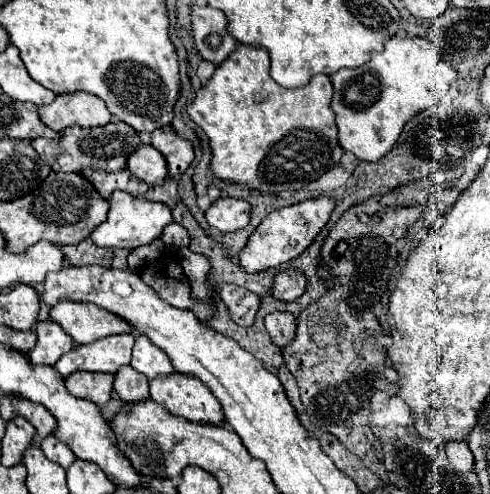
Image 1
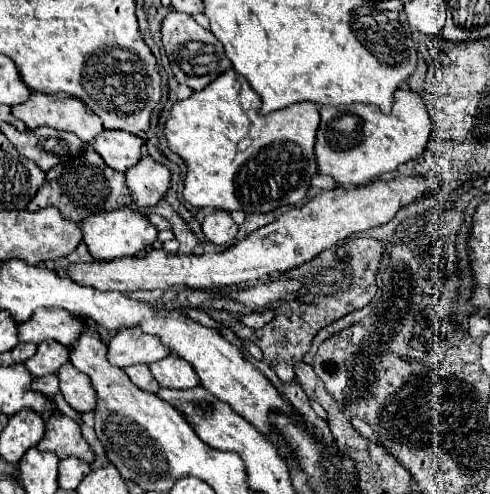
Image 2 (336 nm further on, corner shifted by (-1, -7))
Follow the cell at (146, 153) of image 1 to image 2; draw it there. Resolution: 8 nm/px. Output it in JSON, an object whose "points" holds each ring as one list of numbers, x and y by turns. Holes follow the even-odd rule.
{"points":[[102,131,94,139,94,151,116,171,126,171,140,159,140,147,144,141,126,131]]}

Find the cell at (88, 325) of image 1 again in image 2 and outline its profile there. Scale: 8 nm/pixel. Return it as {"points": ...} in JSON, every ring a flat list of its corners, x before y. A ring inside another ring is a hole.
{"points":[[42,307,38,311,34,311,34,315,26,321,18,325,18,339,20,341,28,341,28,343,42,343,48,339,54,339,66,347,70,347,70,343,74,343,78,339,82,331,82,321,64,311,64,309,50,309,50,307]]}

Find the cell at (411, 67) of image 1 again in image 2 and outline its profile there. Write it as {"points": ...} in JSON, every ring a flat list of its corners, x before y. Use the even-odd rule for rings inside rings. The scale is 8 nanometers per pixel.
{"points":[[398,89,390,114,384,114,375,105,346,105,346,107,320,107,320,127,316,133,314,155,320,175,330,175,338,185,364,185,374,177,394,171,398,165,422,155,424,145,430,139,430,117,424,99,408,89]]}

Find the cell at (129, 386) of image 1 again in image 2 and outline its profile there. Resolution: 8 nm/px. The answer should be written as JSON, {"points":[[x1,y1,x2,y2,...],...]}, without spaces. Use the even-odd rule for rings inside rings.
{"points":[[130,365,130,367,126,367,124,371,126,371,126,375,130,377,130,381,132,381,136,387,140,387,140,389,144,389,144,391,148,391,148,393,156,393,156,391,160,389,160,385,158,385,158,381,154,379,154,375,150,373,148,365]]}

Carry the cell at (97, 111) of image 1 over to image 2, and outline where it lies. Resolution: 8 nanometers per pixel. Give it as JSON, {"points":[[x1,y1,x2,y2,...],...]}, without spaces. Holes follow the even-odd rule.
{"points":[[32,91,30,99,26,103,20,103,20,105,14,105,12,107,12,115,18,117,20,121,24,121,24,125,28,129,36,129,36,127,46,125,46,127,54,127,58,131,70,131,70,133,78,135,82,141,86,141,86,143,90,143,98,133,104,131,104,127,100,123,100,117,94,111,90,111,80,99,70,97,66,93,44,95,44,93,34,93]]}

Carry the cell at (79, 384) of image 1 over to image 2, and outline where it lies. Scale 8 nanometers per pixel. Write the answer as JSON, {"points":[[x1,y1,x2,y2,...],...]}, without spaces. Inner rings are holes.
{"points":[[66,363,58,371,58,379,60,391,72,409,86,413,96,407,96,391,90,385,90,379,82,371,78,371,72,363]]}

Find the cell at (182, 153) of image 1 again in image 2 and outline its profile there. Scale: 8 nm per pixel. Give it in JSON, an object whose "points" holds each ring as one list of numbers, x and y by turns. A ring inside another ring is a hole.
{"points":[[148,155,130,167,124,177,134,209,154,207,170,187,170,171]]}

